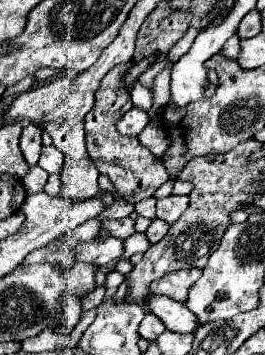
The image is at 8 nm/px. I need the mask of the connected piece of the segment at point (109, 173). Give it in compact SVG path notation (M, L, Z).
M134 61L122 63L106 73L100 89L96 91L96 103L86 113L84 129L86 129L86 145L88 145L88 151L92 151L92 161L96 163L98 171L112 181L112 185L116 187L116 193L120 197L124 197L130 203L138 203L142 199L152 197L154 191L164 181L168 181L168 171L144 145L140 145L138 137L124 137L116 131L116 121L120 119L120 109L124 103L130 101L130 85L124 83L124 75L132 65L134 65Z

